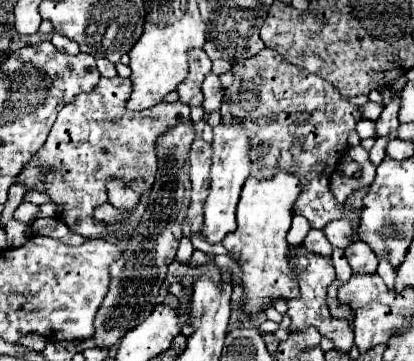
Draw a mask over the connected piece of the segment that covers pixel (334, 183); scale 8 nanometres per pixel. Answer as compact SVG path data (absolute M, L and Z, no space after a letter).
M335 172L331 176L331 192L335 194L337 202L345 202L347 196L351 192L355 192L357 188L361 188L361 182L357 178L351 178L351 176L345 176L343 172Z

